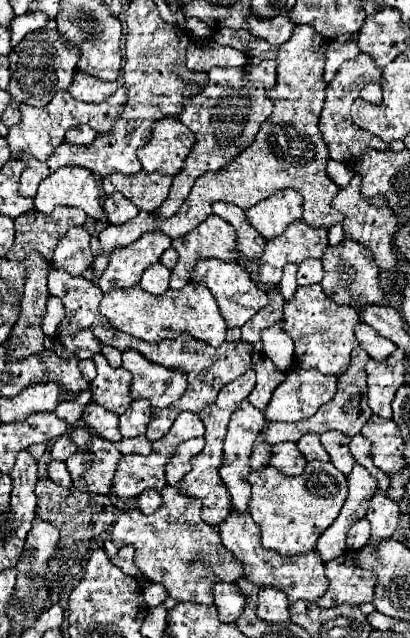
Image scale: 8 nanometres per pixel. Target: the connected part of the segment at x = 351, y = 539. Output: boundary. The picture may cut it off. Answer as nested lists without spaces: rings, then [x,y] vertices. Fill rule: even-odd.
[[[361,519],[347,533],[347,547],[349,549],[361,549],[367,543],[367,539],[369,539],[369,521]]]

